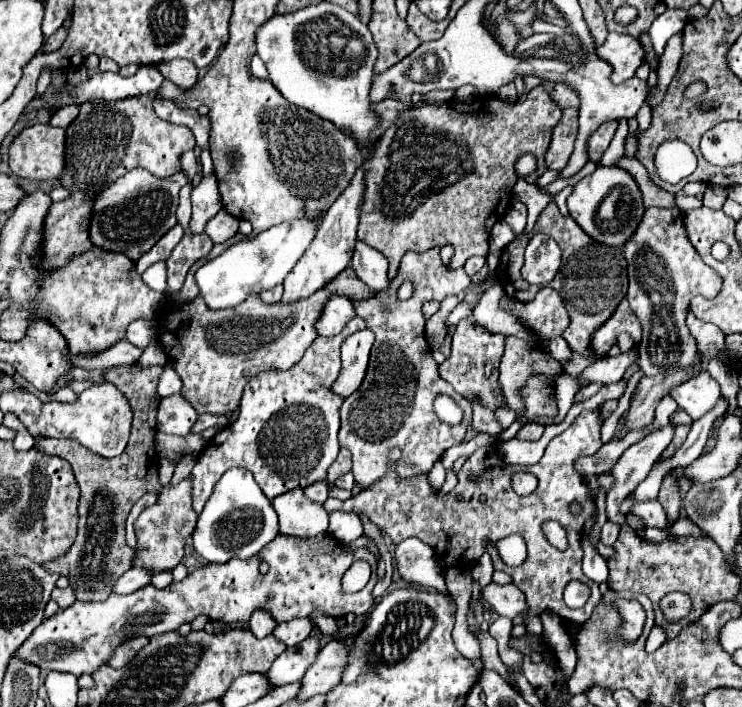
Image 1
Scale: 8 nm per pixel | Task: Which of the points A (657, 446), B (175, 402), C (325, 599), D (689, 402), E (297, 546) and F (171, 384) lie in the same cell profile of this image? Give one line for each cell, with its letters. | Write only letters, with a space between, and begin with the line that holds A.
A
B
C E
D
F

